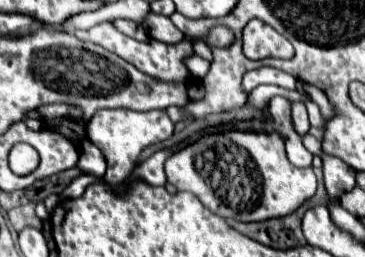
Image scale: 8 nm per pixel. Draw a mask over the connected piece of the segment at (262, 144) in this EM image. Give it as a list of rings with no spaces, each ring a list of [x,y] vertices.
[[[224,132],[200,138],[166,160],[168,182],[178,190],[192,192],[200,202],[222,218],[260,222],[292,214],[316,192],[312,168],[296,168],[288,162],[278,132]]]

